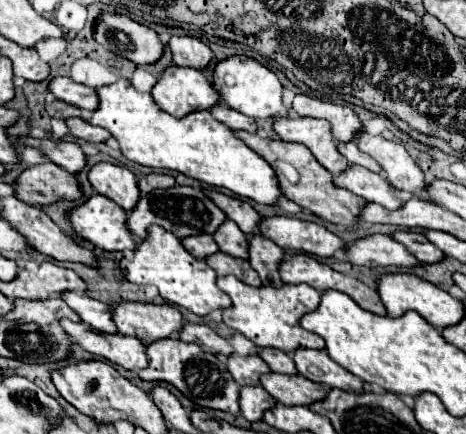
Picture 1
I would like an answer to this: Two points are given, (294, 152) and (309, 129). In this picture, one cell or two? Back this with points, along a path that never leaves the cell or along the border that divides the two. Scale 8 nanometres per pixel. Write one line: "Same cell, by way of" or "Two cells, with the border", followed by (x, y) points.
Two cells, with the border (277, 138), (282, 139), (282, 141), (303, 143), (310, 149), (316, 161), (330, 171), (333, 176)

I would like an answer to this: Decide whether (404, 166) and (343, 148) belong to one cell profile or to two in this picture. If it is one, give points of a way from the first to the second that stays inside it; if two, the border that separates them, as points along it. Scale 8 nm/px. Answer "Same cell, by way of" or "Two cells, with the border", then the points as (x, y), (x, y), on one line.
Two cells, with the border (354, 141), (360, 148), (360, 151), (367, 153), (378, 162), (378, 165), (382, 168), (382, 173)

